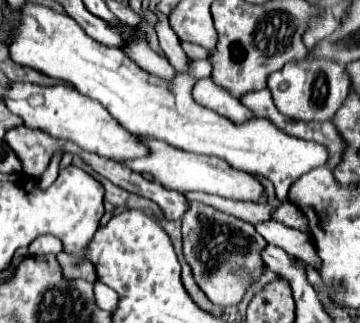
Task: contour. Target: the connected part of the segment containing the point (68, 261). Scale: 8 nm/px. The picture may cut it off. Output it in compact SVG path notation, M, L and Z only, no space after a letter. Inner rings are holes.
M63 251L59 255L55 255L55 257L57 257L66 279L80 278L92 283L97 280L95 267L91 262L87 260L81 261L81 259L77 259L77 257L73 257Z

